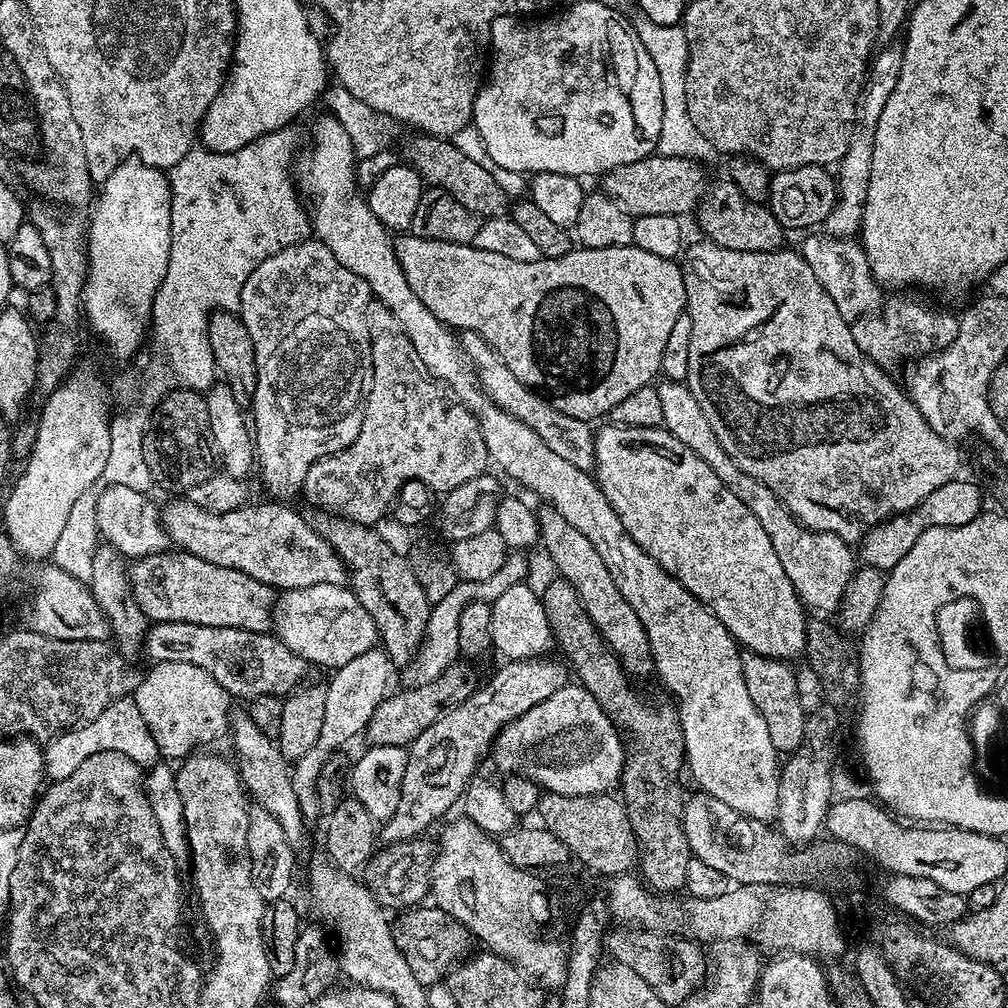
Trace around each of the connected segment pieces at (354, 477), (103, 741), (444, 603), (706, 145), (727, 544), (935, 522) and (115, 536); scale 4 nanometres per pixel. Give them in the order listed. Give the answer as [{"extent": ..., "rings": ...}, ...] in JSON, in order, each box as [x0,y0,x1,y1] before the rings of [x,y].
[{"extent":[302,302,490,526],"rings":[[[376,302],[369,307],[368,333],[372,343],[370,383],[362,401],[364,417],[358,438],[354,438],[354,442],[341,452],[322,457],[310,466],[310,470],[306,470],[302,496],[312,504],[325,504],[337,516],[351,518],[358,524],[376,526],[387,512],[389,515],[400,488],[406,482],[420,480],[428,488],[443,494],[470,482],[475,476],[483,475],[490,461],[476,417],[463,404],[453,402],[440,393],[441,385],[418,363],[414,346],[410,338],[406,338],[406,330],[402,330],[398,318],[394,318],[386,305]]]},{"extent":[43,697,159,783],"rings":[[[131,697],[113,700],[110,707],[88,724],[68,729],[53,737],[43,749],[45,777],[56,783],[74,774],[88,757],[104,755],[107,752],[126,754],[141,768],[150,768],[159,761],[159,748],[155,742],[138,706]]]},{"extent":[401,553,528,687],"rings":[[[511,553],[504,560],[502,570],[494,574],[492,579],[486,582],[478,582],[477,580],[459,581],[450,592],[442,598],[441,602],[431,607],[425,636],[422,645],[418,650],[412,665],[409,665],[401,674],[402,684],[405,687],[416,687],[430,683],[437,677],[443,675],[444,670],[448,669],[452,664],[457,663],[460,656],[460,647],[458,646],[458,618],[461,616],[462,610],[472,601],[486,601],[492,603],[503,591],[512,585],[523,583],[527,579],[528,564],[523,557],[523,553]]]},{"extent":[634,18,714,162],"rings":[[[643,18],[634,24],[636,37],[646,46],[646,54],[654,61],[658,69],[658,82],[662,82],[662,130],[656,143],[655,151],[661,156],[686,158],[697,162],[705,162],[714,156],[712,143],[694,126],[690,118],[690,110],[686,102],[686,70],[688,69],[688,47],[686,34],[680,24],[674,26],[658,26]]]},{"extent":[594,422,808,661],"rings":[[[611,422],[605,424],[604,429],[599,429],[595,433],[594,479],[599,484],[602,494],[606,494],[606,502],[610,502],[610,506],[614,506],[614,514],[618,514],[626,534],[630,534],[630,538],[634,538],[634,542],[638,542],[638,546],[642,546],[642,550],[646,554],[650,554],[650,558],[654,558],[654,562],[658,562],[658,566],[662,566],[662,570],[669,572],[694,599],[702,601],[716,615],[718,622],[722,622],[722,626],[726,626],[726,630],[735,638],[741,649],[757,652],[759,656],[769,656],[775,660],[795,661],[795,656],[804,652],[804,643],[808,637],[806,609],[801,604],[790,578],[786,578],[786,570],[782,570],[782,562],[778,562],[778,554],[774,554],[774,546],[770,543],[766,530],[762,530],[762,522],[758,522],[758,518],[754,518],[754,514],[746,506],[746,502],[742,502],[742,498],[738,498],[735,494],[730,494],[730,490],[722,482],[722,478],[718,478],[718,474],[714,474],[706,466],[706,462],[702,462],[702,458],[698,458],[698,454],[694,454],[694,450],[690,450],[690,446],[678,442],[678,438],[674,438],[674,434],[670,434],[667,428],[663,426],[631,428],[625,424]]]},{"extent":[859,478,982,570],"rings":[[[963,478],[946,482],[946,486],[938,486],[938,490],[930,493],[930,498],[922,498],[922,502],[918,502],[918,506],[914,506],[909,512],[891,516],[886,522],[869,530],[859,545],[859,559],[867,567],[891,570],[898,566],[898,562],[902,562],[902,558],[906,558],[906,554],[910,554],[910,546],[914,546],[914,542],[918,542],[918,538],[922,538],[926,530],[962,526],[969,524],[975,516],[981,515],[980,496],[982,497],[981,485],[976,482],[971,484]]]},{"extent":[95,485,170,558],"rings":[[[107,485],[101,496],[95,497],[96,520],[99,539],[114,546],[126,558],[150,556],[154,552],[165,551],[170,541],[164,533],[164,524],[160,520],[161,509],[151,500],[151,495],[130,490],[130,486]]]}]

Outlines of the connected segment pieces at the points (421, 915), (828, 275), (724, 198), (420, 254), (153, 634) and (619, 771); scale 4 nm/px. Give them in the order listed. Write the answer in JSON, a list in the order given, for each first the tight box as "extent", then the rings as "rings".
[{"extent":[393,904,474,988],"rings":[[[422,904],[401,911],[393,921],[395,944],[407,960],[411,971],[411,981],[429,988],[441,983],[459,963],[463,963],[472,953],[474,936],[471,927],[458,922],[439,906]]]},{"extent":[802,234,886,322],"rings":[[[816,234],[805,235],[808,237],[804,240],[802,255],[810,266],[810,270],[814,270],[814,278],[822,282],[822,290],[826,290],[834,306],[838,306],[838,314],[842,314],[844,320],[856,322],[861,318],[879,313],[886,296],[881,285],[877,284],[876,279],[872,277],[863,244],[852,238],[829,238],[824,234],[812,235]]]},{"extent":[694,178,786,252],"rings":[[[721,178],[716,185],[709,187],[705,191],[700,203],[696,206],[694,219],[700,223],[700,228],[705,232],[707,239],[711,243],[722,246],[726,250],[746,250],[747,252],[775,252],[783,249],[784,236],[786,230],[778,222],[778,218],[774,218],[771,207],[768,204],[759,204],[758,202],[750,202],[750,198],[746,198],[746,194],[742,194],[742,190],[738,190],[738,186],[734,186],[731,180]]]},{"extent":[394,234,688,422],"rings":[[[400,234],[395,237],[394,247],[396,257],[402,266],[402,274],[406,274],[406,282],[410,282],[410,290],[418,294],[418,302],[447,324],[453,330],[461,333],[473,331],[484,339],[500,356],[502,362],[526,387],[539,393],[554,407],[568,414],[571,418],[595,422],[599,416],[607,417],[622,398],[634,394],[634,390],[642,390],[653,383],[655,376],[660,372],[662,349],[666,347],[666,338],[674,322],[685,315],[688,307],[686,286],[684,285],[684,269],[675,259],[658,257],[647,250],[637,248],[634,243],[626,246],[606,246],[605,248],[573,247],[572,251],[562,254],[557,260],[541,258],[534,262],[518,262],[514,258],[505,258],[502,254],[493,254],[491,250],[478,250],[474,245],[455,244],[454,242],[438,242],[430,238],[418,238],[411,234]]]},{"extent":[143,622,310,702],"rings":[[[194,622],[153,623],[144,635],[143,651],[148,651],[150,661],[155,663],[189,663],[201,667],[219,686],[225,688],[232,698],[241,696],[244,702],[250,702],[259,696],[287,697],[305,683],[304,675],[310,671],[308,661],[303,660],[294,650],[290,650],[280,637],[268,632],[251,632],[230,626],[198,626]]]},{"extent":[494,682,626,796],"rings":[[[569,682],[564,685],[562,690],[558,690],[551,694],[550,698],[546,698],[544,702],[539,702],[533,709],[526,711],[517,720],[512,720],[509,724],[501,728],[499,735],[495,739],[494,751],[496,750],[496,764],[504,771],[504,774],[511,774],[513,776],[525,776],[527,780],[532,780],[545,793],[553,792],[554,794],[562,794],[563,796],[598,796],[601,794],[608,794],[613,791],[612,787],[621,783],[624,770],[626,767],[626,744],[622,739],[621,729],[616,727],[608,714],[602,710],[602,706],[598,706],[598,702],[594,698],[594,694],[590,694],[579,683]]]}]

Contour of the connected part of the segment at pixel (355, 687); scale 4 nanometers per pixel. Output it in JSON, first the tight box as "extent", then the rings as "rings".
{"extent":[291,648,392,823],"rings":[[[375,648],[352,658],[350,662],[337,669],[331,676],[331,682],[327,683],[325,717],[322,720],[321,733],[318,742],[311,747],[308,755],[300,756],[291,767],[292,789],[298,800],[301,816],[307,823],[321,819],[318,805],[318,776],[329,758],[336,751],[341,751],[354,736],[360,735],[367,729],[374,710],[379,706],[376,701],[376,692],[387,695],[389,685],[388,678],[392,671],[392,663],[383,649]]]}

